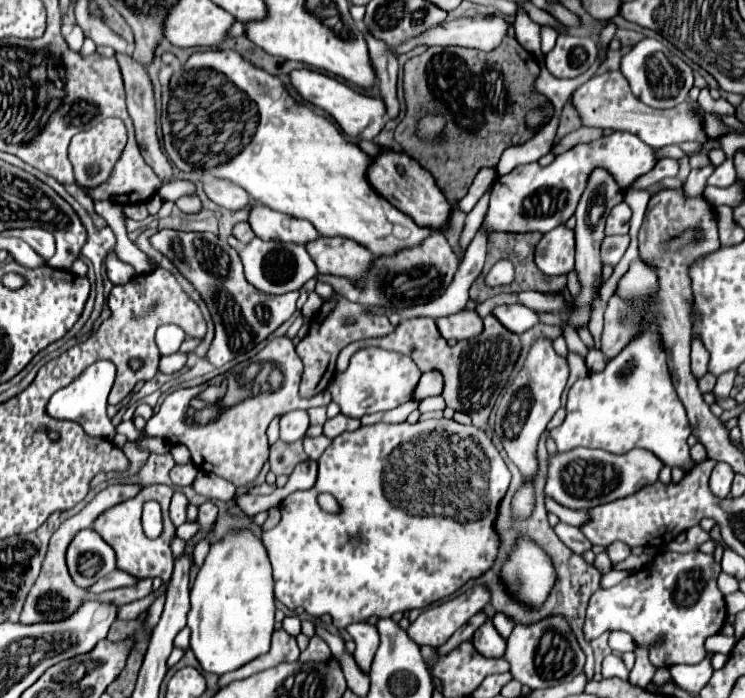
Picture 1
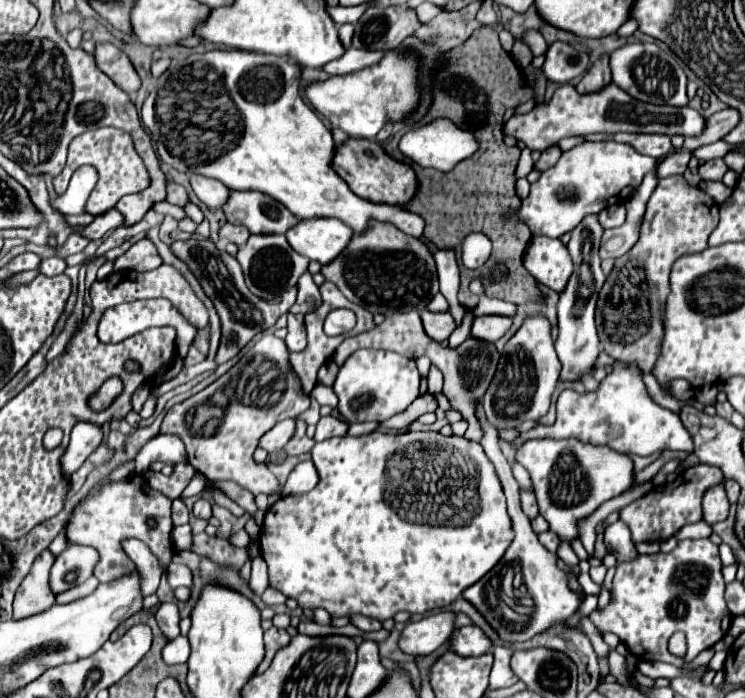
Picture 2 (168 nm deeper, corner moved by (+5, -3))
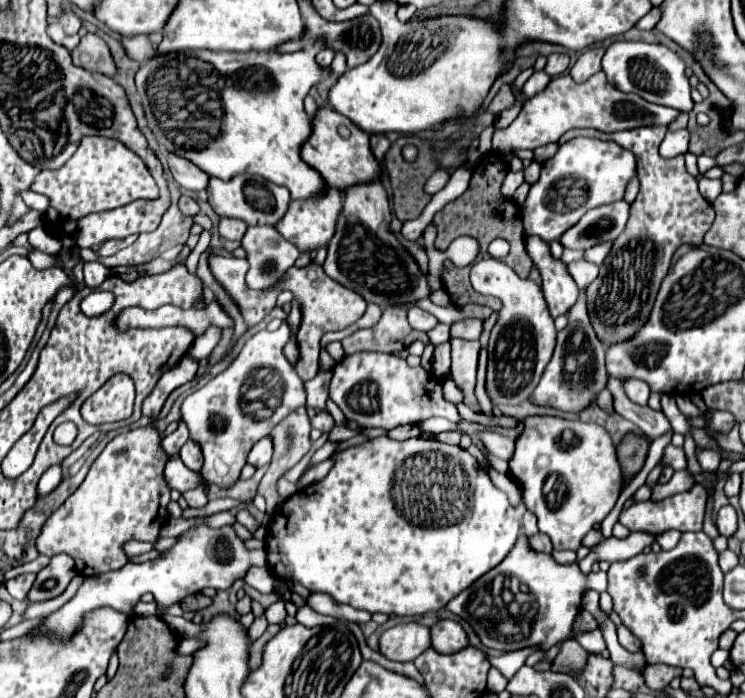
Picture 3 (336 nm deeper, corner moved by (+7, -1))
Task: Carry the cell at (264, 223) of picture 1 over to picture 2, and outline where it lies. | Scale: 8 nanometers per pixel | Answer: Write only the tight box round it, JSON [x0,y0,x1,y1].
[223,191,297,233]

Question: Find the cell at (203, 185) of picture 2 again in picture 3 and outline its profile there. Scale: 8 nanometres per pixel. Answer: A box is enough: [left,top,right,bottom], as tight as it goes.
[169,153,211,191]

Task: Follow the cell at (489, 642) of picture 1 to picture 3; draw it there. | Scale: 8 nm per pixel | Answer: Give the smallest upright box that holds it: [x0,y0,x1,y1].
[431,619,469,653]

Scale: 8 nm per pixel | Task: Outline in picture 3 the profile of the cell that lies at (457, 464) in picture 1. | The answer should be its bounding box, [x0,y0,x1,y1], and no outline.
[265,437,521,615]

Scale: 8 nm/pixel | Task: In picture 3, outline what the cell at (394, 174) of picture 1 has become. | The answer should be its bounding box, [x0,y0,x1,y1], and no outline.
[303,107,383,191]

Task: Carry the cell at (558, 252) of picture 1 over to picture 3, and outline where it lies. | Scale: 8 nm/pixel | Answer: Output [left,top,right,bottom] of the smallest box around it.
[527,237,579,319]

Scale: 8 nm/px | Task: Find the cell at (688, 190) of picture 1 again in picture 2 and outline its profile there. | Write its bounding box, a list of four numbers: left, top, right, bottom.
[699,159,727,181]

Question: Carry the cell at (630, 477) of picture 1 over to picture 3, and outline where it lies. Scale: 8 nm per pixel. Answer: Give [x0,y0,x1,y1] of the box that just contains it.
[509,415,623,551]

